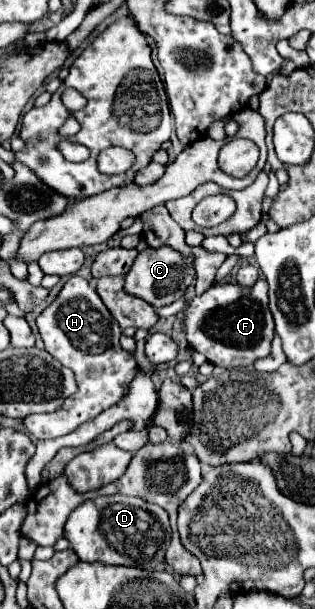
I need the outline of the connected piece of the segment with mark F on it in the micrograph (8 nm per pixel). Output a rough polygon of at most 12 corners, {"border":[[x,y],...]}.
{"border":[[216,283],[186,309],[192,349],[222,369],[270,355],[268,287]]}

